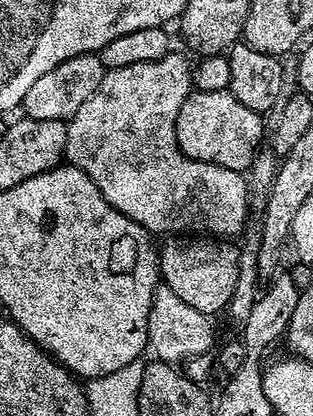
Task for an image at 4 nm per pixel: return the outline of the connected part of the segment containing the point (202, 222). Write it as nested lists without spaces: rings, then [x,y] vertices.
[[[177,50],[159,58],[159,62],[138,62],[135,66],[108,69],[99,90],[95,90],[67,121],[65,160],[83,170],[83,174],[99,186],[99,194],[103,194],[119,214],[127,214],[131,222],[139,222],[139,226],[151,234],[189,232],[185,234],[234,238],[244,230],[245,219],[249,216],[251,197],[246,177],[235,170],[227,170],[227,166],[187,158],[177,145],[175,122],[179,118],[179,106],[183,106],[192,88],[190,61],[185,61]]]

